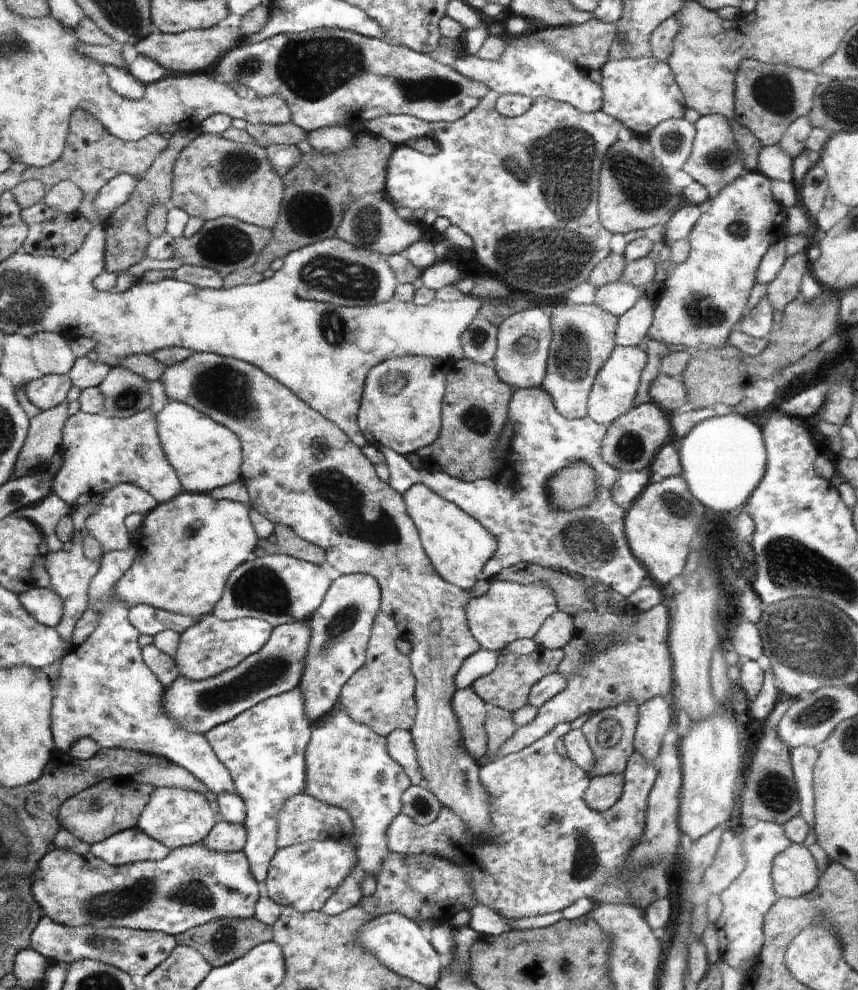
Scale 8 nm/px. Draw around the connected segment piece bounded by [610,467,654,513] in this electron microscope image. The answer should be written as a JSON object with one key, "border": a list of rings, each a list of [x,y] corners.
{"border":[[[649,467],[644,470],[620,473],[610,491],[612,500],[626,513],[653,480],[652,470]]]}

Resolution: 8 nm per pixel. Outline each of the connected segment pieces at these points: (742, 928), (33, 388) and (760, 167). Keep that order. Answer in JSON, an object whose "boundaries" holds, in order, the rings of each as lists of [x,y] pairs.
{"boundaries":[[[[756,822],[750,830],[744,832],[744,840],[748,840],[748,863],[744,872],[719,894],[723,904],[722,913],[718,918],[718,928],[722,930],[720,940],[721,959],[732,968],[745,971],[745,967],[757,960],[765,939],[763,924],[766,913],[778,900],[773,885],[772,864],[777,854],[790,846],[790,839],[785,835],[782,826],[770,822]]],[[[42,375],[26,385],[26,396],[34,406],[44,411],[64,402],[71,385],[69,375]]],[[[780,144],[762,147],[757,156],[756,172],[769,179],[780,179],[793,184],[792,163],[793,160],[783,152]]]]}

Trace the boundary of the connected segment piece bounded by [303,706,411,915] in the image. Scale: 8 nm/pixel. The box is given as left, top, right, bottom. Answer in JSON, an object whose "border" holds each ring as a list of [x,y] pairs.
{"border":[[[341,706],[334,709],[337,711],[332,718],[328,718],[328,714],[323,717],[325,724],[321,728],[315,726],[312,728],[312,736],[305,750],[306,772],[303,792],[330,806],[344,809],[346,814],[350,815],[353,820],[353,829],[347,840],[358,854],[358,870],[354,870],[354,874],[350,873],[350,878],[346,878],[346,882],[342,882],[342,886],[334,890],[334,898],[330,898],[330,902],[326,901],[322,906],[320,911],[326,915],[344,913],[346,909],[362,902],[360,888],[362,888],[364,876],[378,875],[383,868],[384,856],[392,852],[387,845],[387,831],[390,824],[402,814],[402,798],[411,785],[404,769],[388,755],[388,742],[385,737],[375,733],[369,726],[356,722]]]}

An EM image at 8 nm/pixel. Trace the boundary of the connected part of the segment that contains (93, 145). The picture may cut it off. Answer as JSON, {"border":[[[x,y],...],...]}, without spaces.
{"border":[[[74,109],[69,117],[69,136],[62,157],[47,167],[29,167],[24,172],[24,180],[37,180],[46,188],[70,179],[83,190],[84,200],[78,212],[92,224],[101,224],[102,217],[95,207],[95,199],[102,188],[119,174],[128,173],[141,177],[148,172],[154,161],[170,146],[169,138],[163,134],[152,133],[137,141],[123,141],[111,135],[105,126],[92,113],[84,109]]]}

